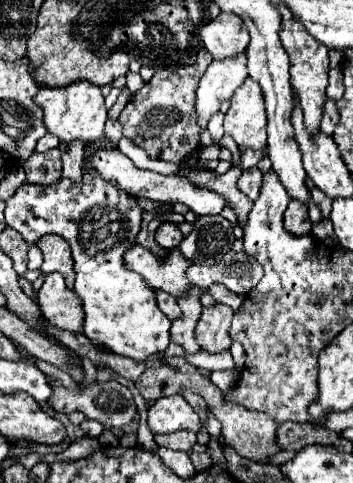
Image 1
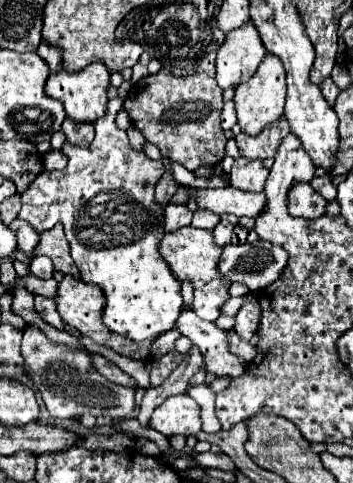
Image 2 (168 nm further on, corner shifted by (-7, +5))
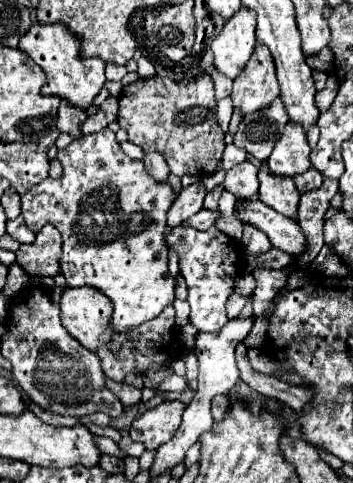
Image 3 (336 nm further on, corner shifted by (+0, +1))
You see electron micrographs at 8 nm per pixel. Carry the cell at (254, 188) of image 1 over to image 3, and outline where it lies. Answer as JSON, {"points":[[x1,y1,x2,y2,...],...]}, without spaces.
{"points":[[244,161,226,173,224,189,234,193,238,199,252,199,258,193,258,175,256,173,258,173,258,169,250,161]]}

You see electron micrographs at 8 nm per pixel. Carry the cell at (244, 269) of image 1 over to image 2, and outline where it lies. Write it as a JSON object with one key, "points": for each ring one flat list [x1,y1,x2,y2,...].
{"points":[[257,239,255,243,247,243,247,245,227,245,221,253,221,259,219,259,219,273,223,273,223,277,231,283,239,281,243,285,249,287,249,291,261,291,265,285,271,285,283,271,285,267,285,251,277,245,271,245,267,241,261,241]]}

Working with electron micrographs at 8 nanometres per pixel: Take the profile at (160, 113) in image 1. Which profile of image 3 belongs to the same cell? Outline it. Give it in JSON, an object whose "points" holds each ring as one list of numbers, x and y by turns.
{"points":[[202,73,196,83,186,87,176,85,168,77,138,79,126,85,118,99,118,123,128,131,128,141,142,147,144,153,162,153,174,175,210,175,218,169,226,143,216,119,214,83,208,75]]}

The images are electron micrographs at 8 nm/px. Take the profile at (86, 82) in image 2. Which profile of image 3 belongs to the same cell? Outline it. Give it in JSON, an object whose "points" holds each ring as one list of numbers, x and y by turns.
{"points":[[32,21,32,27,20,37,18,49,24,51,46,73,46,83,42,87,42,93,64,97,76,107,88,109,92,105,92,99,98,95,98,91,106,81,104,61,98,57,90,59,80,57,80,39,72,31,68,31,68,27,62,23]]}

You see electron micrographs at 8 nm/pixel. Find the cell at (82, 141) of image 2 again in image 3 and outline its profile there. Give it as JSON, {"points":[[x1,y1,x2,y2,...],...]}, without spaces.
{"points":[[60,101,60,109,58,109,58,131,60,133,68,133,74,139,82,137,80,131,80,123,86,119,86,111,68,105,68,101]]}

